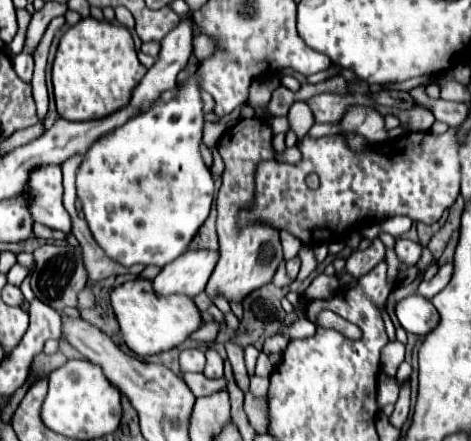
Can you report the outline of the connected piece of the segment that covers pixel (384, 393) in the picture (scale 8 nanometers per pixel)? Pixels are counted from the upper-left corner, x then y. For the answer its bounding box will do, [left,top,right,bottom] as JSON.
[379,378,399,408]

